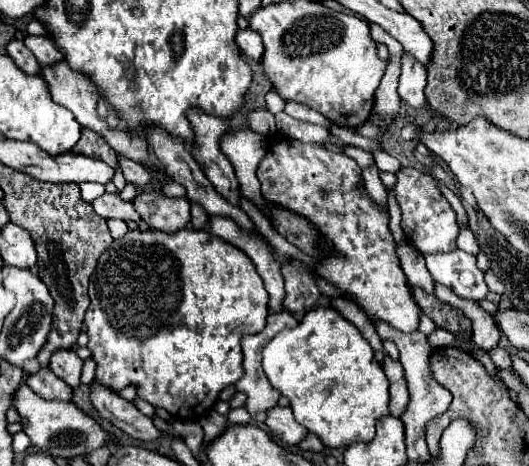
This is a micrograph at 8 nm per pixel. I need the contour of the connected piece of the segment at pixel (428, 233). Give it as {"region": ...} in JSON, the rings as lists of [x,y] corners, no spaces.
{"region":[[[401,168],[397,172],[397,184],[393,188],[397,202],[401,206],[403,214],[403,232],[407,240],[423,254],[433,254],[433,252],[453,252],[457,250],[457,236],[459,236],[459,226],[455,222],[455,212],[449,206],[449,202],[443,198],[443,194],[437,188],[437,182],[415,168]]]}

